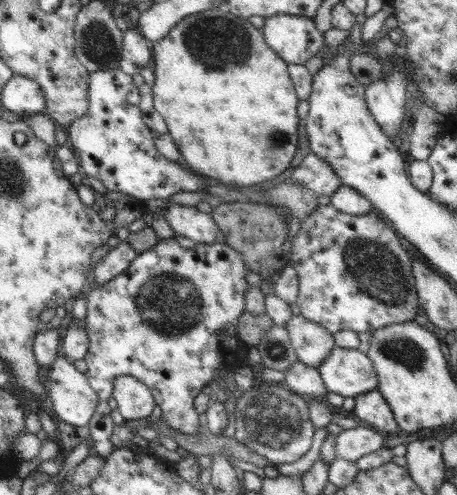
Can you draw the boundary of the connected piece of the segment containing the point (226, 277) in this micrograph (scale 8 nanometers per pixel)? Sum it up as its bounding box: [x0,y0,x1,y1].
[82,237,257,459]

